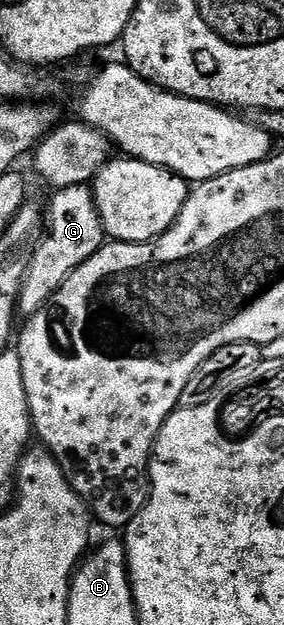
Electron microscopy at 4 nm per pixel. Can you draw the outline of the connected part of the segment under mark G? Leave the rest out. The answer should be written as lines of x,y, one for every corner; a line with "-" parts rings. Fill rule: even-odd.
89,185
59,189
52,196
49,209
47,208
47,228
34,247
29,257
29,266
21,280
19,309
25,315
39,312
53,298
55,291
59,291
71,271
87,263
87,259
91,259
91,255
95,255
95,251
99,251
107,241
107,234
101,226
97,204
93,199
93,190

